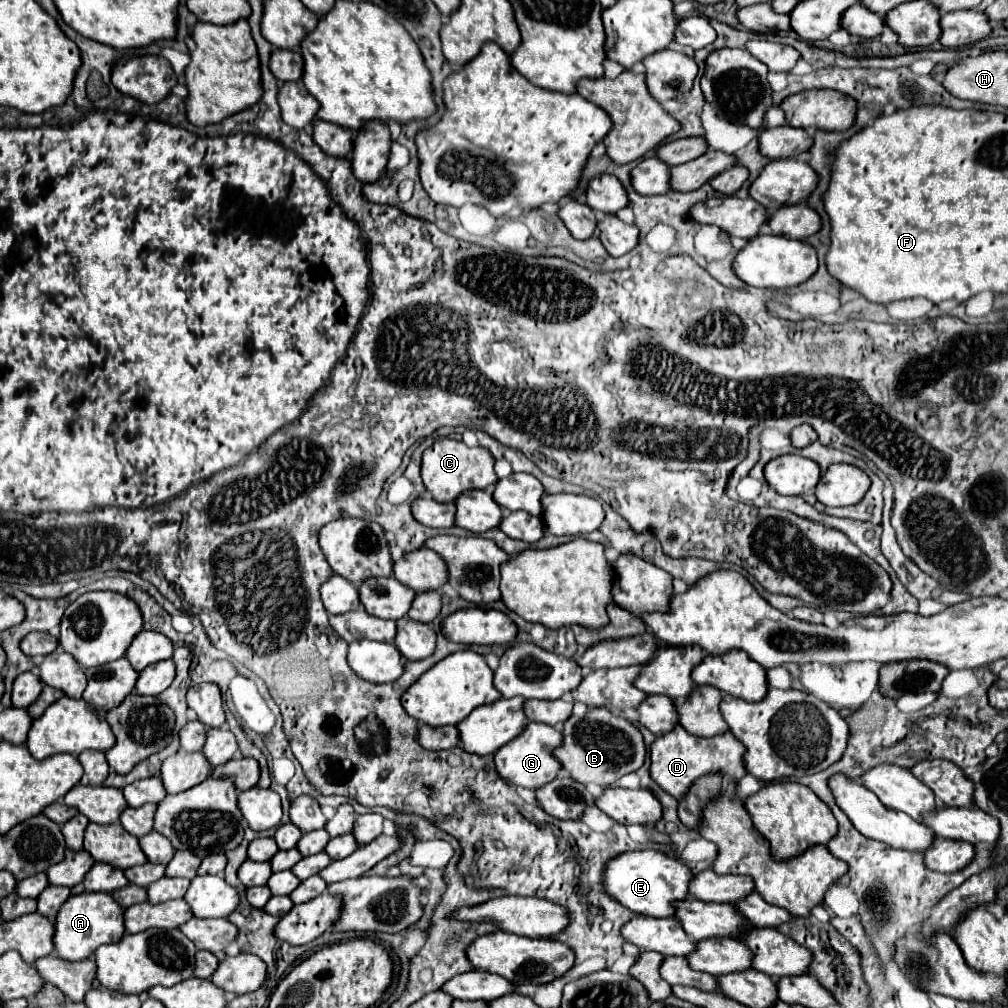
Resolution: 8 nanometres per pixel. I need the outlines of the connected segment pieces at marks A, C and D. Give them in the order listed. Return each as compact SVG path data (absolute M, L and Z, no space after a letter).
M82 892L78 896L70 896L64 906L60 906L60 914L54 926L54 952L62 960L86 960L94 950L102 944L118 942L124 934L124 910L108 892Z
M442 438L436 440L434 446L430 446L424 456L422 456L422 480L426 490L430 492L430 496L436 502L454 502L458 498L458 494L462 494L464 490L486 490L490 486L494 486L498 482L496 474L494 474L494 458L488 450L484 450L482 446L478 448L470 448L464 442L458 440L450 440L450 438Z
M676 726L672 732L654 740L654 744L650 746L650 760L652 780L678 800L684 798L692 784L704 774L724 774L734 778L736 782L740 782L748 774L748 770L744 770L744 744L736 742L730 732L712 738L698 738L688 734L682 726Z

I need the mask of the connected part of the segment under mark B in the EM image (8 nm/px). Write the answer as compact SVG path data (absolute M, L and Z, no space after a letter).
M590 708L584 718L570 716L564 722L564 742L554 756L576 782L614 786L624 774L636 772L646 760L646 746L640 730L624 718L614 716L608 708Z

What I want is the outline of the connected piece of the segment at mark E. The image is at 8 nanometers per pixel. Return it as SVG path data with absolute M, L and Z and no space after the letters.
M652 848L618 854L610 858L602 870L602 886L610 898L636 914L654 918L668 918L674 914L672 902L688 896L690 878L692 872L680 860Z

